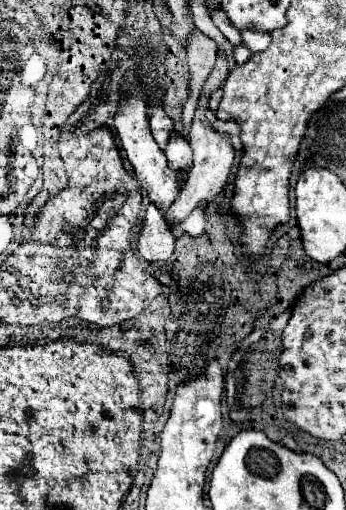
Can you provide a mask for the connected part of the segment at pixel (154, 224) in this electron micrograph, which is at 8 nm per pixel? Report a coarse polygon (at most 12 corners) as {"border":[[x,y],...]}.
{"border":[[151,203],[137,251],[147,261],[171,257],[177,235]]}

